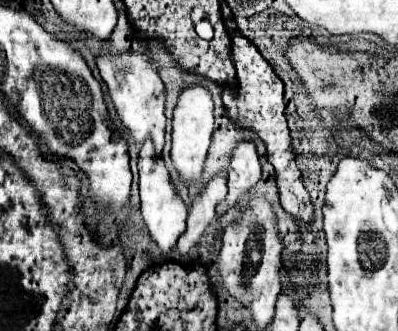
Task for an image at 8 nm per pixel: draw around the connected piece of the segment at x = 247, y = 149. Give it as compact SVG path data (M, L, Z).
M239 143L229 165L229 195L219 207L235 207L261 181L259 155L253 143Z

